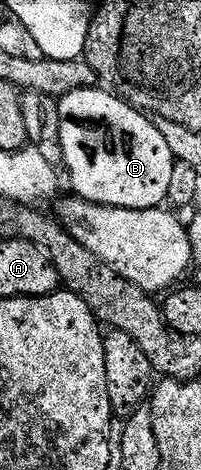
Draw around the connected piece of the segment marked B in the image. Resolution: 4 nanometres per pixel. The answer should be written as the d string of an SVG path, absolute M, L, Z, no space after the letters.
M80 91L58 98L60 109L60 145L64 153L62 168L71 176L74 196L84 197L98 205L126 209L153 209L167 200L169 182L176 159L165 143L165 135L157 131L154 120L128 105L110 91Z

